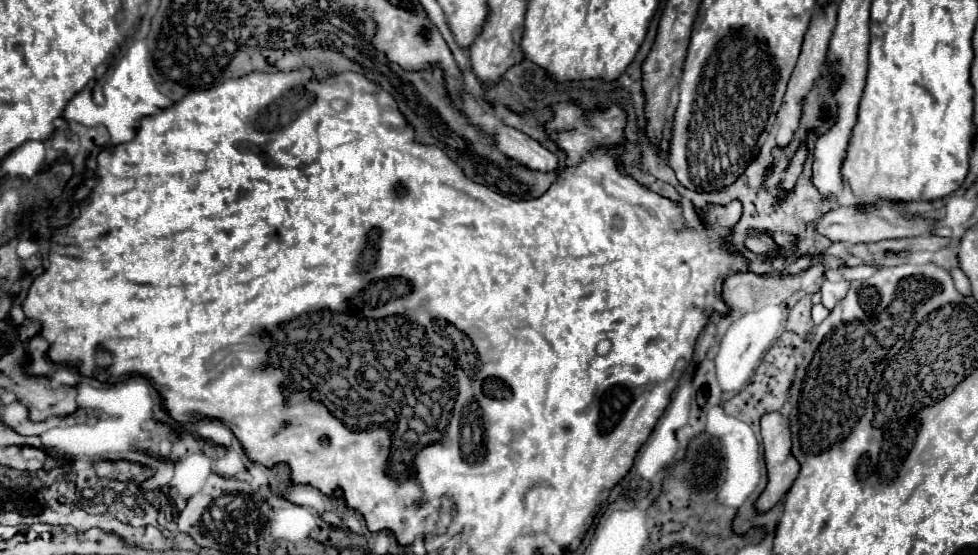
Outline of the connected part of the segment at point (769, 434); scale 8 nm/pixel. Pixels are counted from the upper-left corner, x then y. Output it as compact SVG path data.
M781 411L765 413L761 417L761 437L765 447L769 483L757 499L757 509L767 511L791 489L799 473L799 463L791 455L789 419Z

